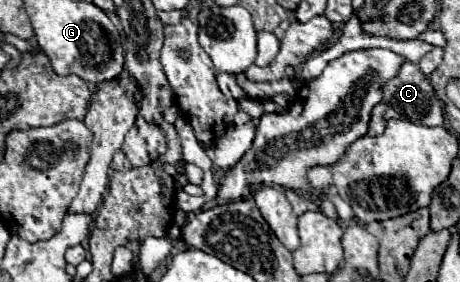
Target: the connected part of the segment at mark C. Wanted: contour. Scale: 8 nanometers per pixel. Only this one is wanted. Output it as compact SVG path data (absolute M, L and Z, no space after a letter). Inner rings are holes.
M403 63L399 73L389 79L383 87L383 103L387 105L385 119L405 119L411 123L427 125L427 127L437 127L443 125L443 103L435 95L435 89L429 83L429 77L419 69L417 63Z

